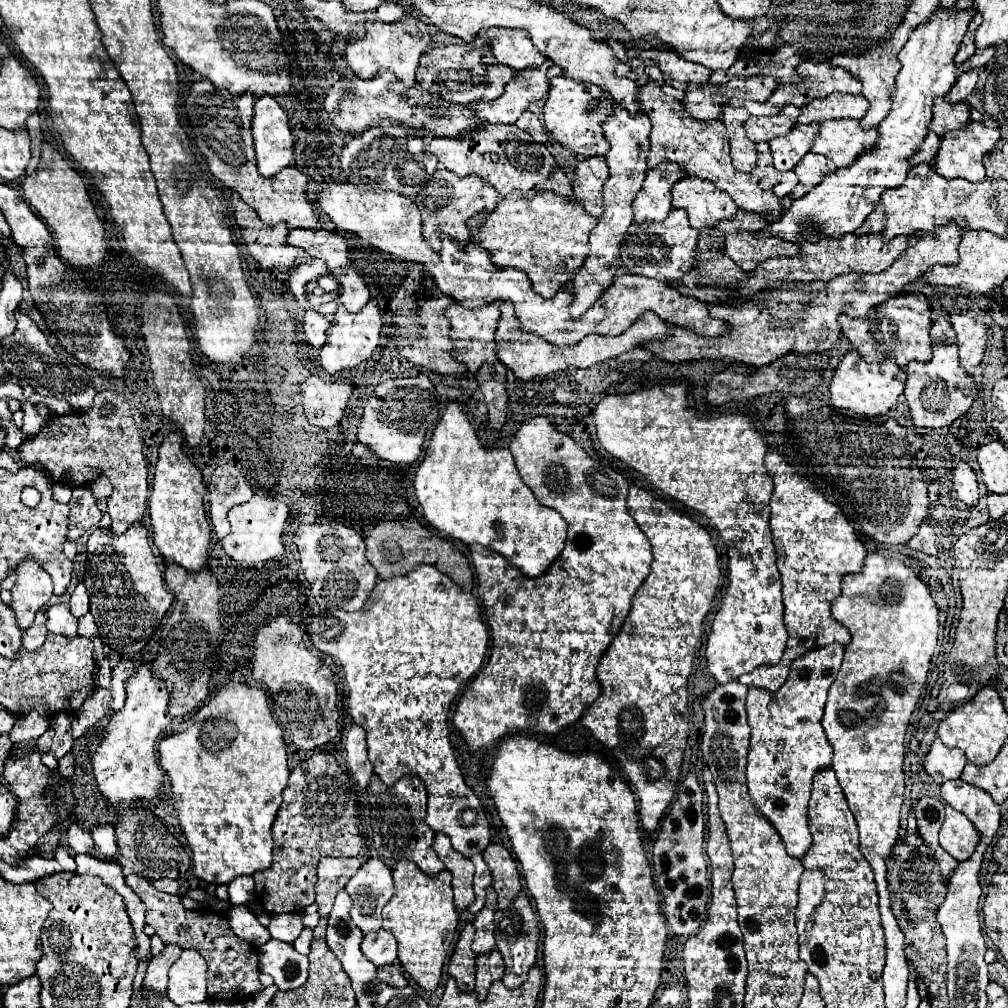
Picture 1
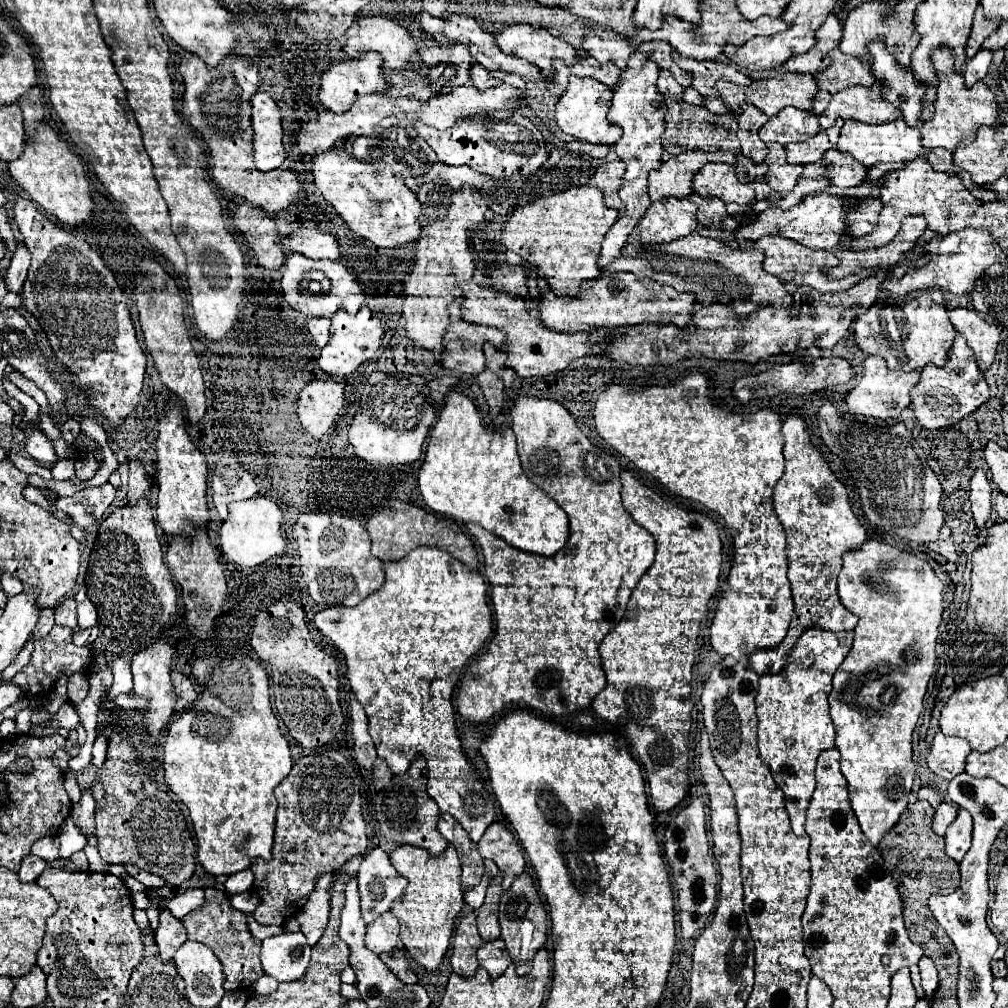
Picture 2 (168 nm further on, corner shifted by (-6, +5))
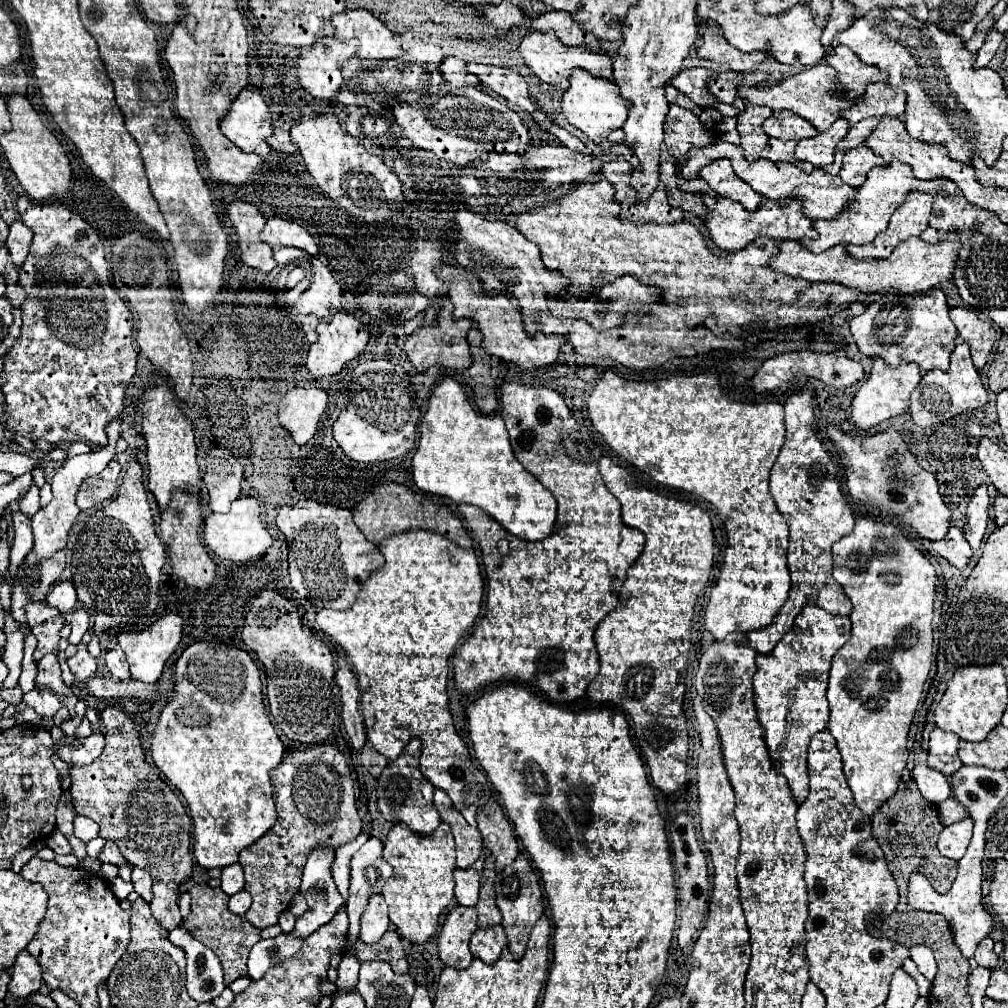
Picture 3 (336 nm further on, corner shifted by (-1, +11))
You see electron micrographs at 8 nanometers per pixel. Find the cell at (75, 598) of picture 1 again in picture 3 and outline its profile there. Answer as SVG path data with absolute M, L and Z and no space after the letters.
M77 607L77 609L73 611L73 615L71 615L71 627L73 627L73 631L71 631L69 643L79 645L81 637L89 631L89 625L91 625L91 621L89 621L89 613L87 613L83 607Z

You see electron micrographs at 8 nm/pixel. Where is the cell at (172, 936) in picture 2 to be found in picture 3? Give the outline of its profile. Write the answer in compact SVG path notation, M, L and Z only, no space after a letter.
M107 707L103 713L103 723L105 723L105 749L99 759L95 759L91 765L81 765L71 769L71 795L73 795L73 805L79 815L85 815L93 819L99 825L99 837L111 839L119 845L119 851L127 857L129 863L133 863L139 869L145 869L151 879L153 879L153 899L151 899L151 913L159 921L159 925L167 931L173 931L181 923L181 913L177 907L177 895L179 895L179 885L183 879L191 875L193 867L193 857L191 857L191 841L189 841L189 829L191 829L191 819L185 813L185 807L177 799L177 795L165 785L165 781L159 777L159 773L145 761L143 747L139 733L129 721L129 717L117 709L117 707Z

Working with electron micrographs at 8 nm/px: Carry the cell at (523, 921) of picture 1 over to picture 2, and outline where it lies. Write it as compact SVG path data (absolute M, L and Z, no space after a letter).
M522 873L512 883L510 891L502 895L500 899L500 927L502 927L502 939L506 941L506 949L516 965L516 973L524 977L532 967L532 957L536 951L544 945L546 933L548 933L548 921L546 921L546 909L544 903L534 887L534 881L528 873Z

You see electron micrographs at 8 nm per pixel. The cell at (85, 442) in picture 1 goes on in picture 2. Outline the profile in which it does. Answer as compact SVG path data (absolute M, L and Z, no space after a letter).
M130 461L130 489L128 489L128 499L130 503L136 503L138 497L148 497L148 491L150 491L150 485L146 481L146 473L144 473L144 467L136 461Z

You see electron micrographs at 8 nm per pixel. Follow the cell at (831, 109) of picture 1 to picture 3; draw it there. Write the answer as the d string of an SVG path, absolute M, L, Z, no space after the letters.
M873 83L865 89L865 93L845 111L841 113L851 125L859 123L867 117L899 117L905 111L905 93L901 89L893 89L883 83Z

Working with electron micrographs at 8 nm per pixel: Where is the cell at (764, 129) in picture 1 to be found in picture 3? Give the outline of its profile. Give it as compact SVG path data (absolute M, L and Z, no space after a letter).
M779 111L779 113L773 113L769 119L765 119L763 131L769 137L775 137L781 141L789 141L789 139L799 141L805 137L815 137L819 133L817 129L813 129L813 125L809 125L809 121L789 111Z

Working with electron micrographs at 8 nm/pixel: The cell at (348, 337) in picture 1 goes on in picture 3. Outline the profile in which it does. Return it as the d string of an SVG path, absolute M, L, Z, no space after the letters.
M337 311L331 315L333 319L321 319L317 325L319 341L313 343L307 352L307 363L305 367L315 378L327 377L327 375L337 375L347 361L355 359L357 355L363 353L365 345L369 343L369 331L367 325L363 325L353 313Z

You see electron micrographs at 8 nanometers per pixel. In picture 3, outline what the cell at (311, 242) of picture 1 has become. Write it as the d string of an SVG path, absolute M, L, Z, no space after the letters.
M269 217L263 231L261 231L261 241L269 243L271 247L281 247L281 245L289 245L289 247L299 247L303 251L307 251L309 255L317 255L319 253L319 245L313 239L313 235L297 225L295 221L287 221L281 217Z

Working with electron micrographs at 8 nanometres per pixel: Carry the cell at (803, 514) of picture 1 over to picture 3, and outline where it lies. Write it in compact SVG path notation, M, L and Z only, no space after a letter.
M851 385L847 389L833 389L833 387L825 387L825 389L827 389L825 399L813 401L813 391L803 389L793 393L785 401L787 435L785 435L783 449L771 469L771 495L791 531L787 563L789 563L793 585L791 585L789 599L779 609L773 625L769 625L767 629L751 631L747 635L749 645L759 655L769 655L773 651L773 647L779 643L785 631L791 629L795 617L803 611L805 605L821 607L833 615L851 615L853 609L851 601L843 593L843 587L831 577L831 569L833 569L831 545L851 533L855 517L841 493L835 459L831 457L831 453L823 443L825 437L823 429L827 427L827 423L853 425L849 417L849 403L857 391L857 385Z

